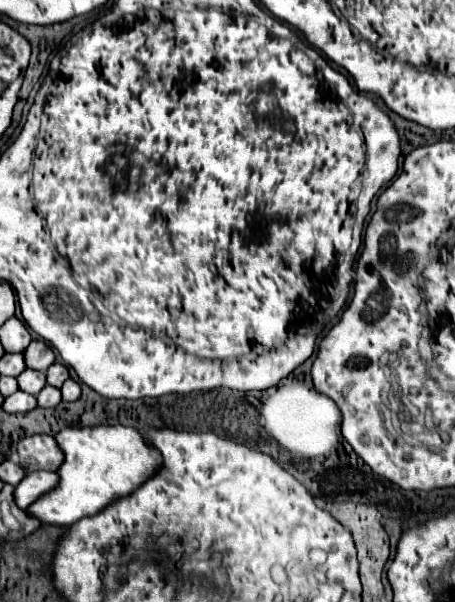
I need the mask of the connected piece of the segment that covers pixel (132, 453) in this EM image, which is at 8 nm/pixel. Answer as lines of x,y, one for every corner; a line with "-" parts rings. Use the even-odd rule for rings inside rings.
98,425
98,427
82,427
82,429
68,427
68,429
58,431
54,435
54,439
64,453
64,461
56,469
58,485
54,489
46,491
42,497
38,497
30,507
26,507
26,513
34,515
40,521
40,525
64,527
64,525
76,523
82,517
96,515
106,505
110,505
116,497
130,495
134,489
138,489
138,485
142,485
142,481
160,465
158,451
154,451
154,447
148,447
144,443
140,431
136,431
132,427
124,427
124,425
114,425
114,427

